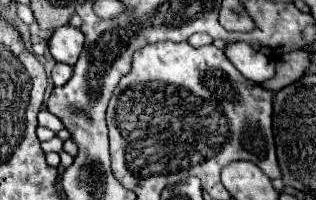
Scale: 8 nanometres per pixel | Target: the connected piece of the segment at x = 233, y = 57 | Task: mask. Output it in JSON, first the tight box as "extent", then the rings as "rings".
{"extent":[224,41,274,83],"rings":[[[234,41],[234,43],[226,43],[224,47],[224,55],[226,59],[248,79],[264,83],[268,79],[274,77],[274,59],[266,57],[264,53],[252,49],[248,43],[244,41]]]}

